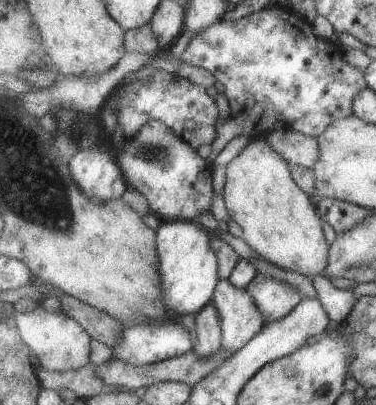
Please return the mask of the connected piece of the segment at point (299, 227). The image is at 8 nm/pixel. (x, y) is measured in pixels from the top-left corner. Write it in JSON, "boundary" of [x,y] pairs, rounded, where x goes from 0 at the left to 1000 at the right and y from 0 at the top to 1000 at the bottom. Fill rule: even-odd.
{"boundary":[[[694,333],[691,338],[678,338],[670,343],[668,353],[646,368],[646,375],[638,383],[630,383],[604,410],[604,457],[598,472],[598,491],[606,511],[609,533],[614,543],[630,548],[641,565],[646,568],[644,590],[673,615],[673,622],[681,622],[699,642],[707,642],[718,652],[729,652],[742,662],[755,662],[758,669],[790,672],[819,686],[832,686],[840,681],[864,681],[864,669],[872,654],[878,605],[864,590],[859,575],[859,546],[856,538],[846,531],[843,516],[838,511],[835,491],[827,489],[806,467],[785,452],[777,437],[774,415],[766,412],[763,398],[742,375],[731,373],[721,358],[715,358],[705,336]]]}

